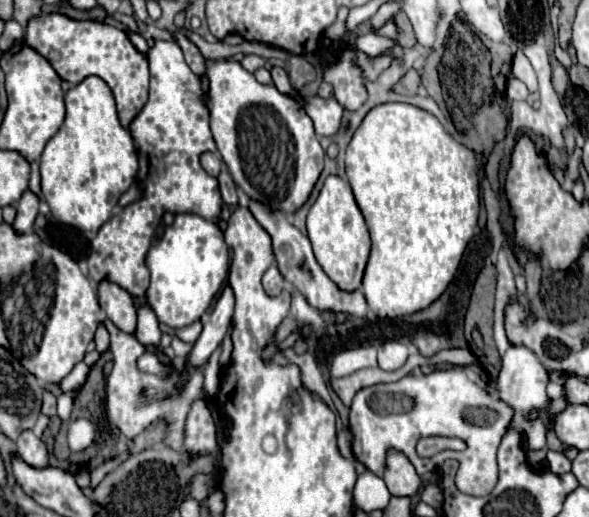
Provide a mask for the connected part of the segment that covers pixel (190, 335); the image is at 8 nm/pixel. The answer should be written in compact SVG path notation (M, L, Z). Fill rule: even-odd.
M195 322L195 324L187 326L187 328L181 328L181 330L171 330L171 328L167 328L167 326L163 324L163 326L161 326L161 330L163 330L163 332L169 332L171 336L173 336L173 334L177 334L181 340L185 340L185 342L193 344L193 342L197 340L197 336L201 334L201 322Z

